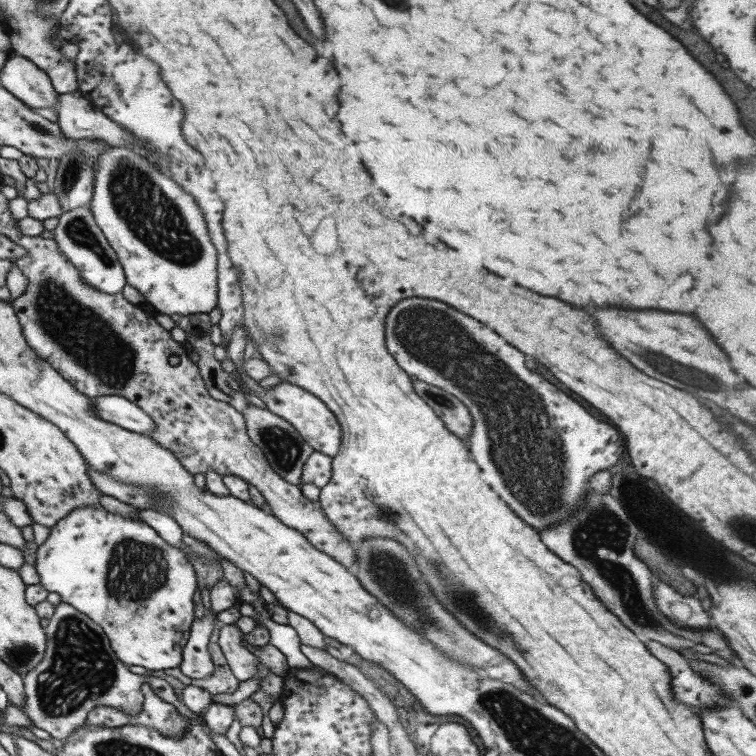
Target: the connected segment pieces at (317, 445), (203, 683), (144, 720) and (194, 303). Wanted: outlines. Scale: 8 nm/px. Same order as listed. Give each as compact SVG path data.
M245 374L241 378L243 378L243 384L265 404L265 408L271 410L273 414L281 416L283 420L287 420L303 436L303 442L307 442L315 452L327 454L331 458L337 454L337 448L341 442L341 426L339 426L335 414L319 398L315 398L311 392L307 392L299 386L293 386L289 382L281 382L281 384L273 386L271 390L265 390L263 386L259 386L257 380L253 380Z
M211 640L207 648L209 648L211 662L213 662L215 670L211 672L211 676L207 676L207 678L203 678L203 680L191 680L191 678L187 678L185 674L181 674L179 668L145 670L145 676L155 676L155 678L165 680L165 682L173 688L173 694L177 696L179 702L183 702L181 696L183 696L185 686L203 688L203 690L207 690L207 694L211 694L211 696L215 696L215 698L219 698L219 696L223 696L223 694L233 694L241 682L233 676L229 664L227 664L227 658L225 658L223 652L221 652L221 646L219 646L215 640Z
M141 684L141 694L143 694L143 708L137 714L125 714L121 710L109 708L109 706L97 706L93 708L85 722L95 724L101 728L121 728L121 726L147 726L157 730L163 736L175 738L181 736L187 728L189 722L185 716L181 716L171 704L163 702L153 694L149 684Z
M107 148L95 166L93 198L87 204L103 236L117 254L127 284L131 284L147 304L167 316L209 314L217 304L215 248L209 244L205 220L193 196L175 184L167 174L159 174L145 158L129 148Z

